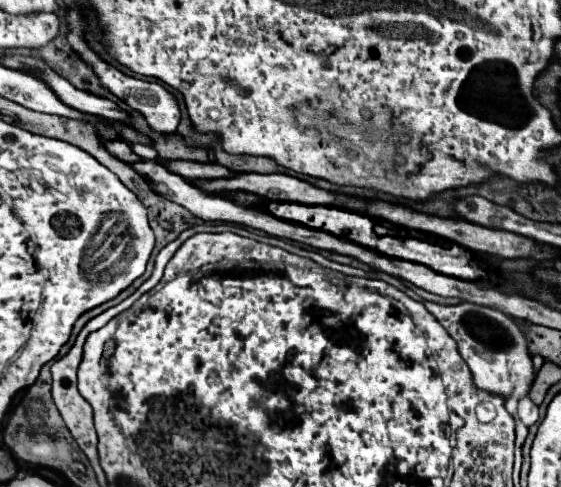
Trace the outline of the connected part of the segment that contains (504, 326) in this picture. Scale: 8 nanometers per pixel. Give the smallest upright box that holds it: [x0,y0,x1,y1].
[424,301,534,449]

